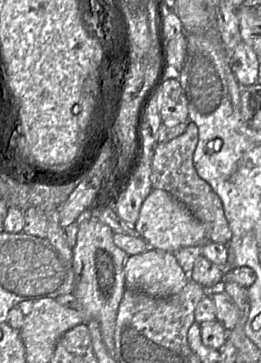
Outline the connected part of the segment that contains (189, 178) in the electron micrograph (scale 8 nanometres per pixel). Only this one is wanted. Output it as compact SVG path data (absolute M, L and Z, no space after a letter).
M188 122L187 128L178 137L158 144L151 161L150 180L153 188L166 191L182 202L192 215L203 223L208 241L228 245L232 232L224 214L222 201L212 187L196 172L193 154L198 143L198 127Z

